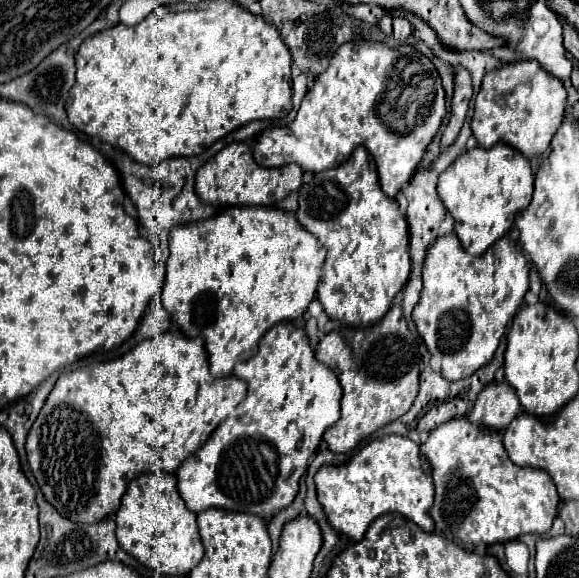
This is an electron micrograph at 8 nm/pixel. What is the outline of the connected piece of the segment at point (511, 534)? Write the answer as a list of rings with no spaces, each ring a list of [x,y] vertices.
[[[468,418],[444,422],[430,432],[428,440],[420,446],[420,454],[432,466],[436,500],[430,516],[434,518],[438,532],[452,534],[464,544],[496,544],[516,540],[522,534],[544,534],[550,530],[560,502],[554,482],[544,470],[514,466],[504,450],[500,432],[494,428],[472,424]]]

